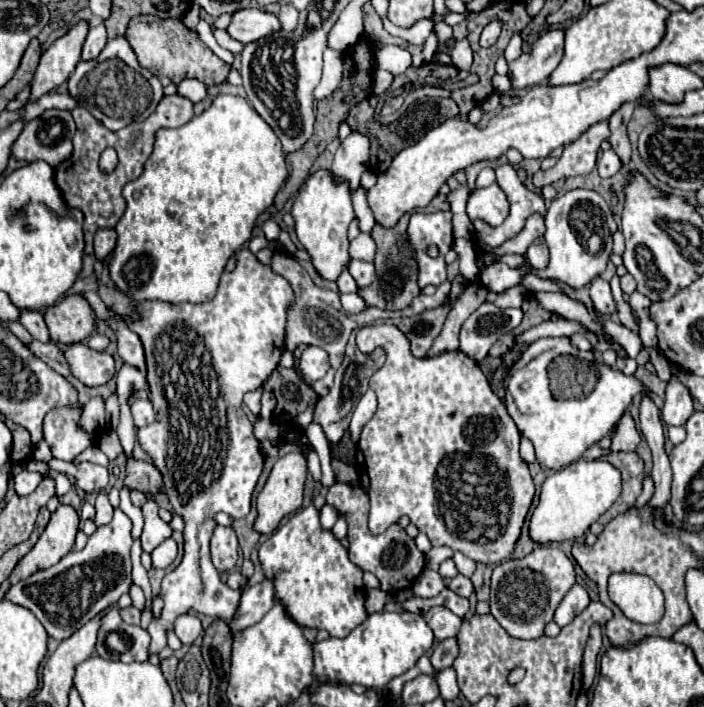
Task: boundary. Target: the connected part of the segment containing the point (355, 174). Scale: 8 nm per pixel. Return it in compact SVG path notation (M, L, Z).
M352 132L338 148L334 156L334 164L330 168L336 182L348 184L350 192L356 192L360 186L360 174L366 168L366 160L370 154L370 142L364 134Z

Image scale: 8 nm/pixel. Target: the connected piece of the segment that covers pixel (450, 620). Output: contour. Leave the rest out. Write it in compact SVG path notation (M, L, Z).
M434 606L434 608L430 608L430 610L424 614L424 618L426 618L426 624L432 628L436 640L454 638L454 636L460 632L462 620L460 620L456 614L452 614L448 608L444 608L444 606Z

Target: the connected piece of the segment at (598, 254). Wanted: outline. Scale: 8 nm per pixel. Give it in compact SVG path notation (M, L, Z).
M578 188L562 194L560 198L552 200L544 220L544 240L550 248L550 262L544 270L540 270L542 278L556 280L574 290L580 290L606 270L608 258L612 254L612 236L616 232L616 222L610 204L598 192Z

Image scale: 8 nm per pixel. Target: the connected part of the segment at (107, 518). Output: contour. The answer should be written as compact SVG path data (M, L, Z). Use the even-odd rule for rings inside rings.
M98 492L98 498L96 498L96 518L94 518L94 522L98 526L104 526L104 524L112 522L112 514L114 514L114 508L108 502L106 492Z

